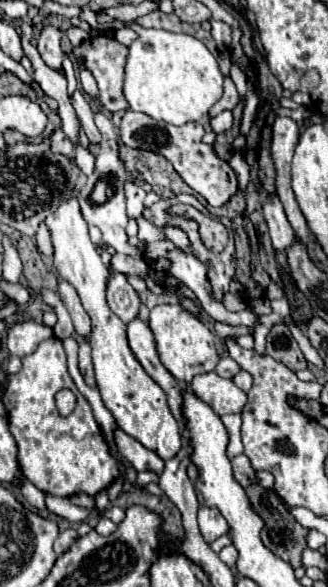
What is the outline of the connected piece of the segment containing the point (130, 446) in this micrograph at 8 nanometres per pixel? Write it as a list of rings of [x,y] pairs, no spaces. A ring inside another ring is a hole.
[[[121,429],[115,431],[115,441],[119,447],[119,453],[131,463],[131,467],[135,471],[153,471],[157,475],[163,473],[165,463],[161,457],[157,457],[153,451],[149,451],[147,447],[143,447],[137,439],[129,437],[127,433],[123,433]]]

